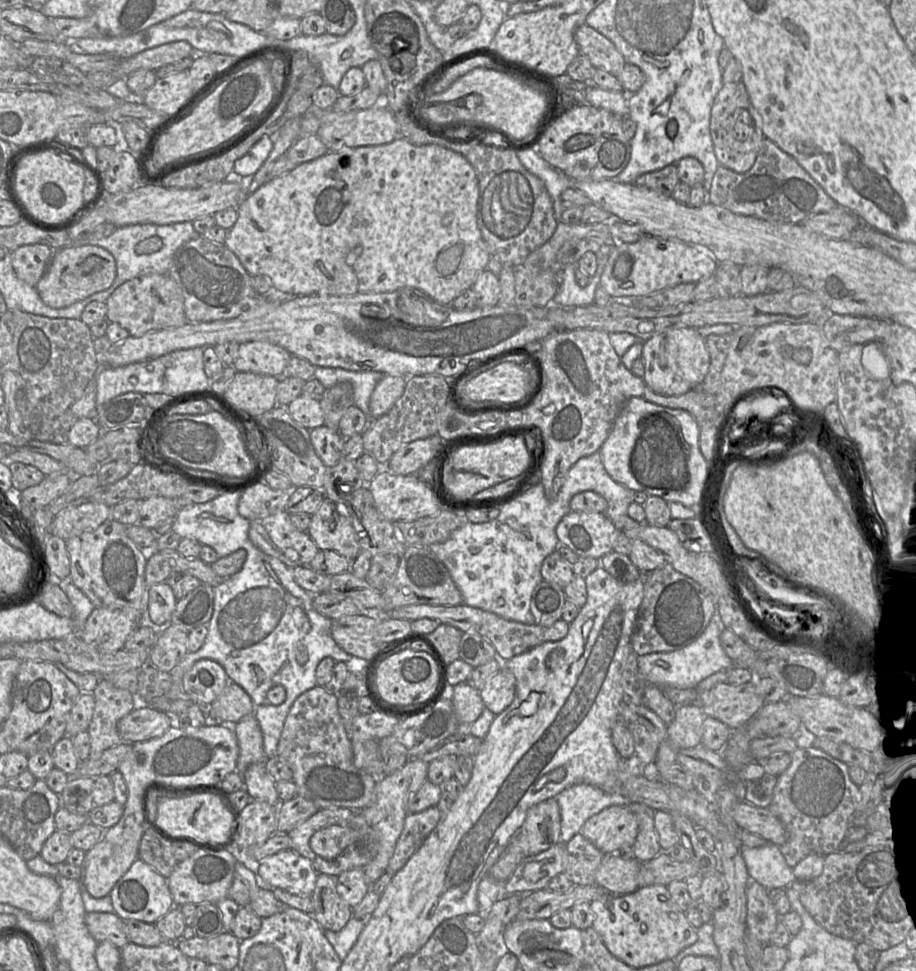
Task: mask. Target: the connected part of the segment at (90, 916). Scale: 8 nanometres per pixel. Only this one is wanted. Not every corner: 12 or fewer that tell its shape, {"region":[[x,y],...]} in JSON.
{"region":[[114,912],[86,913],[97,943],[121,949],[130,942],[125,921]]}

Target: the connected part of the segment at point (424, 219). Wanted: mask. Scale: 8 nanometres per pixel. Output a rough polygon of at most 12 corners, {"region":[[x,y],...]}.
{"region":[[329,151],[237,207],[225,245],[297,296],[416,288],[490,260],[462,154]]}

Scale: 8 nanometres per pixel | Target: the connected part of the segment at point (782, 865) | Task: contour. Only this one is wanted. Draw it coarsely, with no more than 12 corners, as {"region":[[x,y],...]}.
{"region":[[743,846],[751,880],[768,890],[796,879],[780,846]]}

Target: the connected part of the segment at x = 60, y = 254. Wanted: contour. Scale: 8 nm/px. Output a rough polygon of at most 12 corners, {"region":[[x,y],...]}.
{"region":[[100,246],[54,251],[35,288],[60,309],[108,289],[116,261]]}

